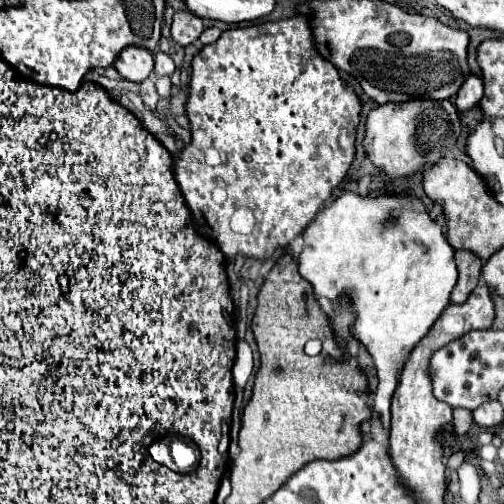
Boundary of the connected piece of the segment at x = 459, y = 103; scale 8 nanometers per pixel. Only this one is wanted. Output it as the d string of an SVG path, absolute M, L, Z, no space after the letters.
M475 74L467 76L467 80L463 82L463 86L457 92L457 100L455 100L457 110L463 112L463 110L469 110L469 108L475 108L477 102L481 100L481 94L483 94L481 78L475 76Z

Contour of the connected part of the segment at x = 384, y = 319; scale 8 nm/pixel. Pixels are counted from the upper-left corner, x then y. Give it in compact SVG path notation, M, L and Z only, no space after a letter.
M343 192L329 208L323 208L315 220L305 228L303 232L303 240L305 240L305 246L299 254L299 274L313 286L313 294L315 298L321 298L325 296L333 306L343 298L347 296L349 298L349 304L353 306L353 312L355 312L355 322L351 326L351 334L355 340L359 340L367 350L369 354L373 356L373 362L375 362L375 368L377 368L377 374L379 374L379 386L377 386L377 392L375 392L375 402L373 402L373 408L375 412L379 414L379 420L381 420L381 426L383 426L383 432L389 434L389 406L391 406L391 396L393 396L393 390L397 386L397 372L403 368L405 360L409 358L411 350L417 346L417 342L431 330L431 326L435 324L435 320L439 318L439 314L445 310L445 306L449 306L449 296L457 284L457 266L455 266L455 250L453 246L447 242L447 238L443 238L443 232L441 232L441 226L429 218L423 202L415 196L409 196L409 194L383 194L383 196L377 196L377 198L363 198L359 194L353 194L353 192Z

